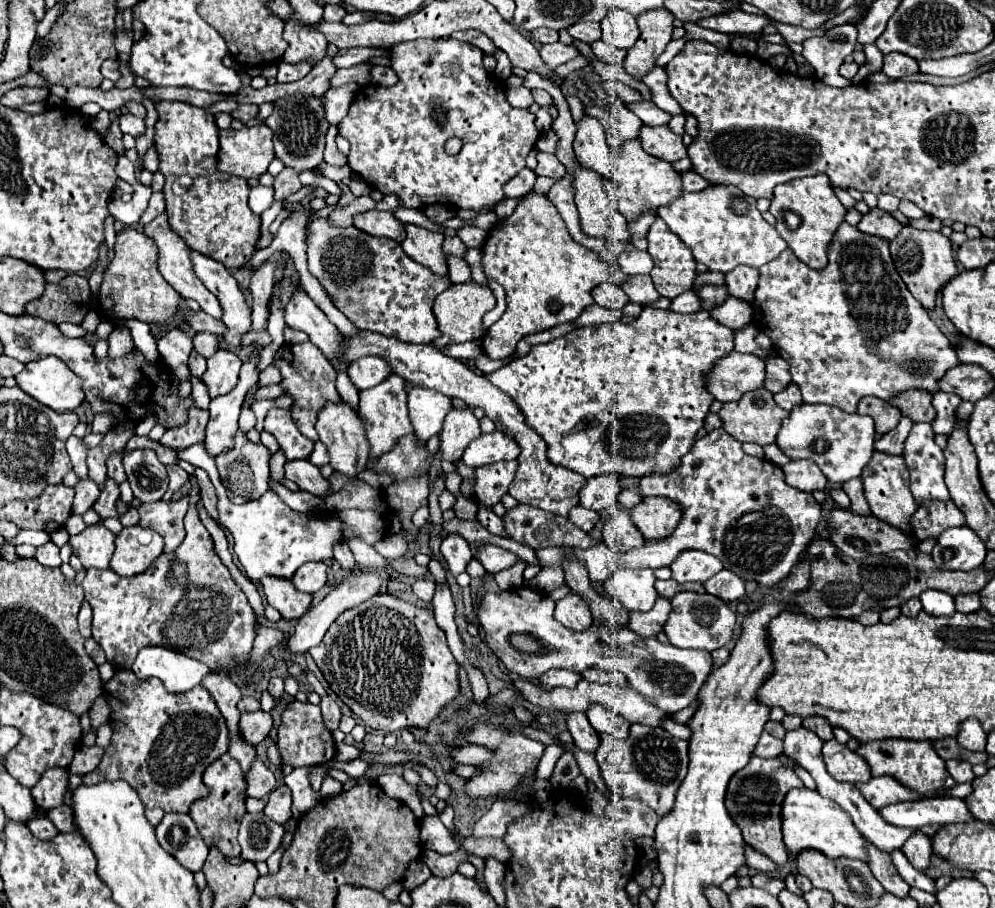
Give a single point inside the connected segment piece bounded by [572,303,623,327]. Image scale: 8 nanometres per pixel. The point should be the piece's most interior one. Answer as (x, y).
(594, 314)

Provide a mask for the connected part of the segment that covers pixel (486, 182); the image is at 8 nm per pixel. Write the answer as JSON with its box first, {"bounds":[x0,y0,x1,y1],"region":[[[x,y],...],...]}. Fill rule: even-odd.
{"bounds":[338,37,540,211],"region":[[[452,37],[416,39],[394,45],[390,63],[398,75],[398,83],[392,87],[362,85],[348,115],[338,125],[338,133],[346,137],[352,147],[348,155],[350,169],[370,183],[370,187],[398,195],[404,207],[424,209],[432,203],[444,203],[456,209],[488,211],[502,201],[504,183],[526,167],[524,159],[534,149],[540,133],[528,109],[514,109],[508,103],[504,81],[484,69],[482,57],[484,53],[478,47]],[[450,137],[464,141],[462,151],[454,157],[444,151],[444,143]]]}

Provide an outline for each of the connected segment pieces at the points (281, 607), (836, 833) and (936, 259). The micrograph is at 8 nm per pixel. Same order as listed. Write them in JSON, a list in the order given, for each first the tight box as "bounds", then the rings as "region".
[{"bounds":[262,577,312,619],"region":[[[264,577],[262,587],[264,587],[266,601],[280,611],[283,619],[299,619],[309,610],[312,595],[298,591],[290,579]]]},{"bounds":[782,787,868,861],"region":[[[808,787],[792,789],[786,793],[782,803],[782,835],[792,855],[800,853],[802,849],[818,849],[832,859],[850,857],[868,861],[864,851],[864,837],[858,835],[850,815],[846,815],[846,811],[842,811],[842,807],[838,807],[834,801],[818,795],[818,791]]]},{"bounds":[890,225,958,309],"region":[[[908,225],[892,239],[890,253],[892,253],[894,265],[896,265],[902,281],[906,283],[908,291],[922,303],[924,309],[932,309],[936,291],[944,283],[948,283],[954,275],[958,275],[952,241],[950,241],[950,237],[942,235],[940,231],[922,231],[922,229]]]}]

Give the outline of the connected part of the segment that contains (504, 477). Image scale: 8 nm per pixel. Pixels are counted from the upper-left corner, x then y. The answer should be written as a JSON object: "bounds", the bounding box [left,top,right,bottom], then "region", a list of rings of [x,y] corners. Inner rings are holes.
{"bounds":[474,461,516,507],"region":[[[516,461],[494,463],[476,469],[476,485],[474,485],[474,499],[476,503],[492,507],[508,493],[508,487],[516,473]]]}

